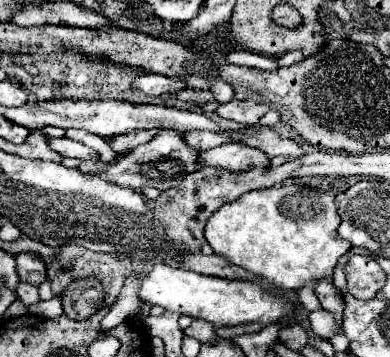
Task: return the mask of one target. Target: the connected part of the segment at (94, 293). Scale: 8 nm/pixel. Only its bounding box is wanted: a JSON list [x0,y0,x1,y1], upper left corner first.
[63,276,105,320]

